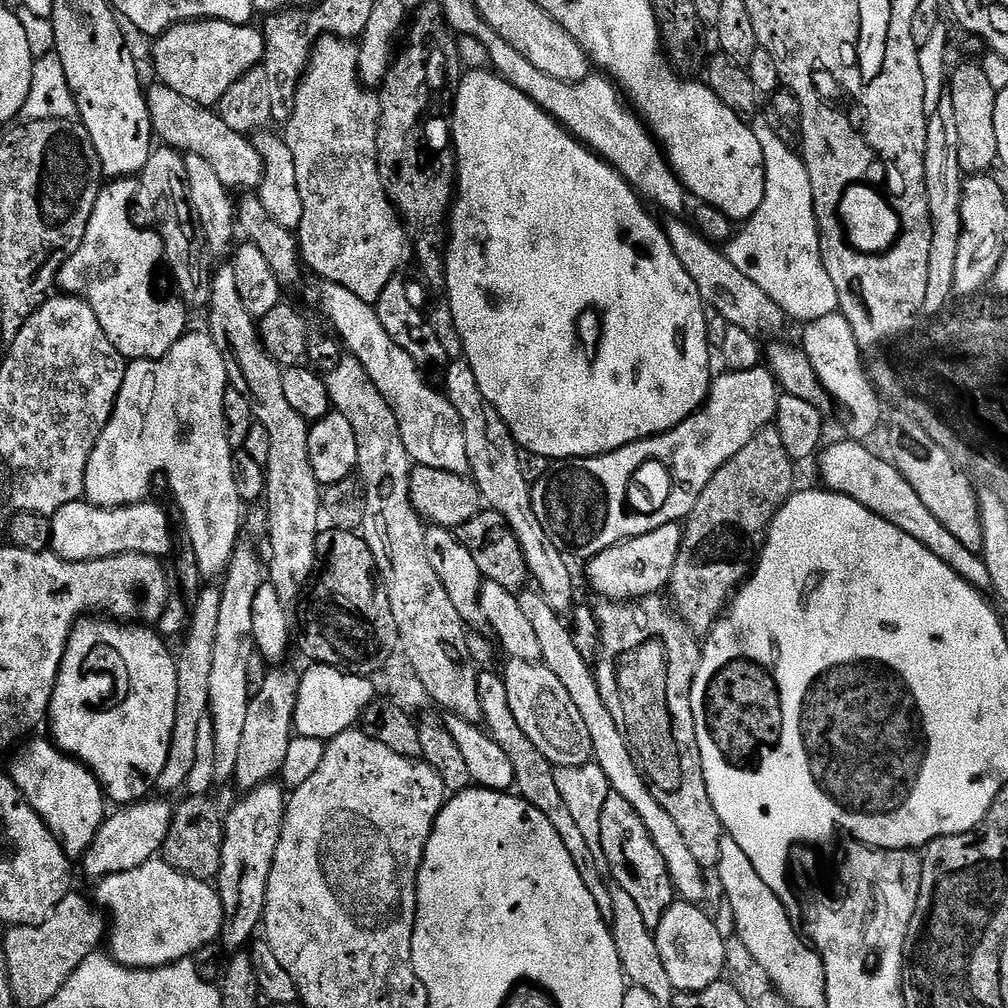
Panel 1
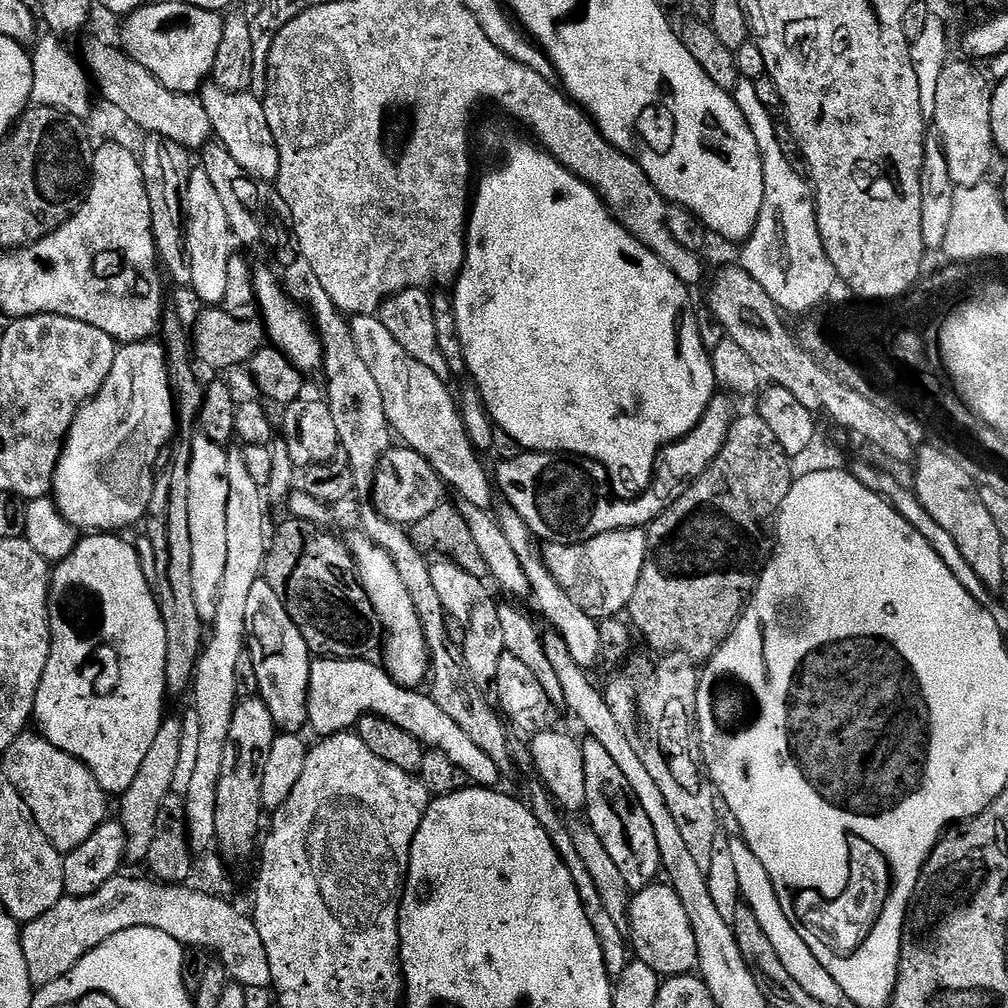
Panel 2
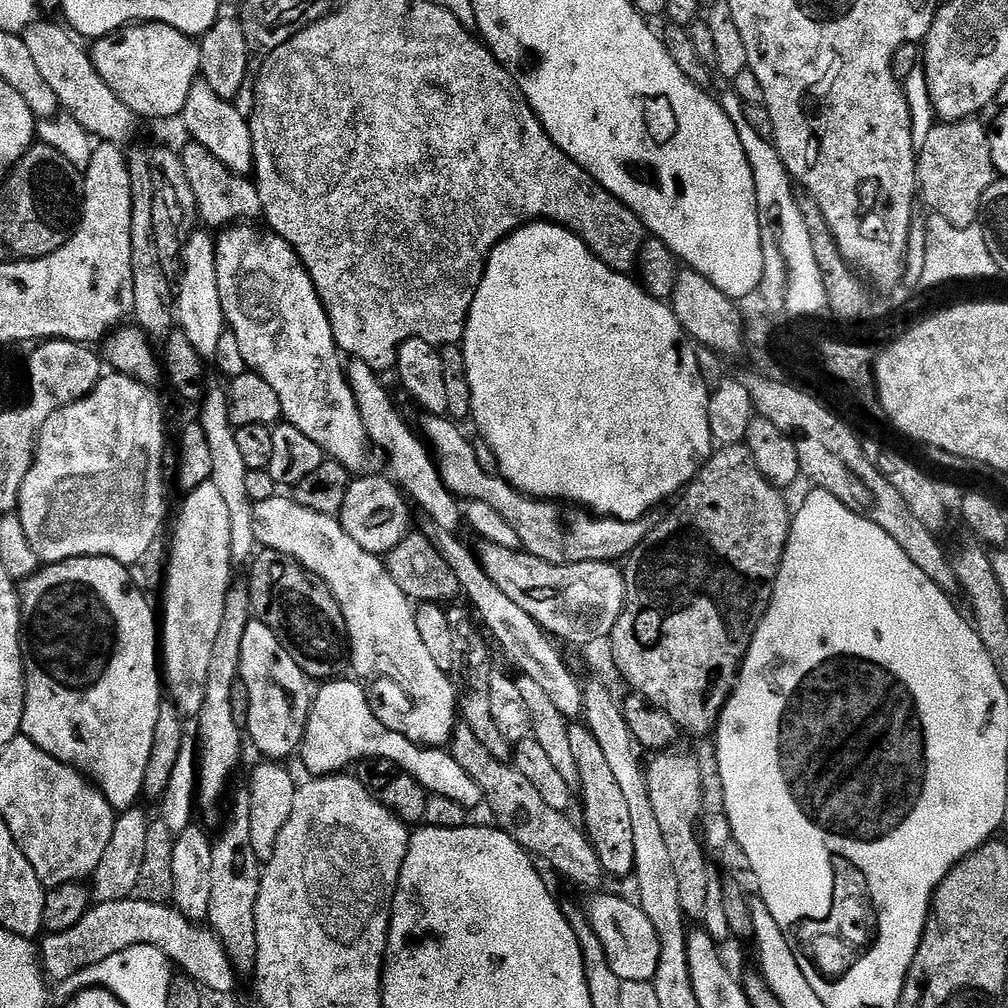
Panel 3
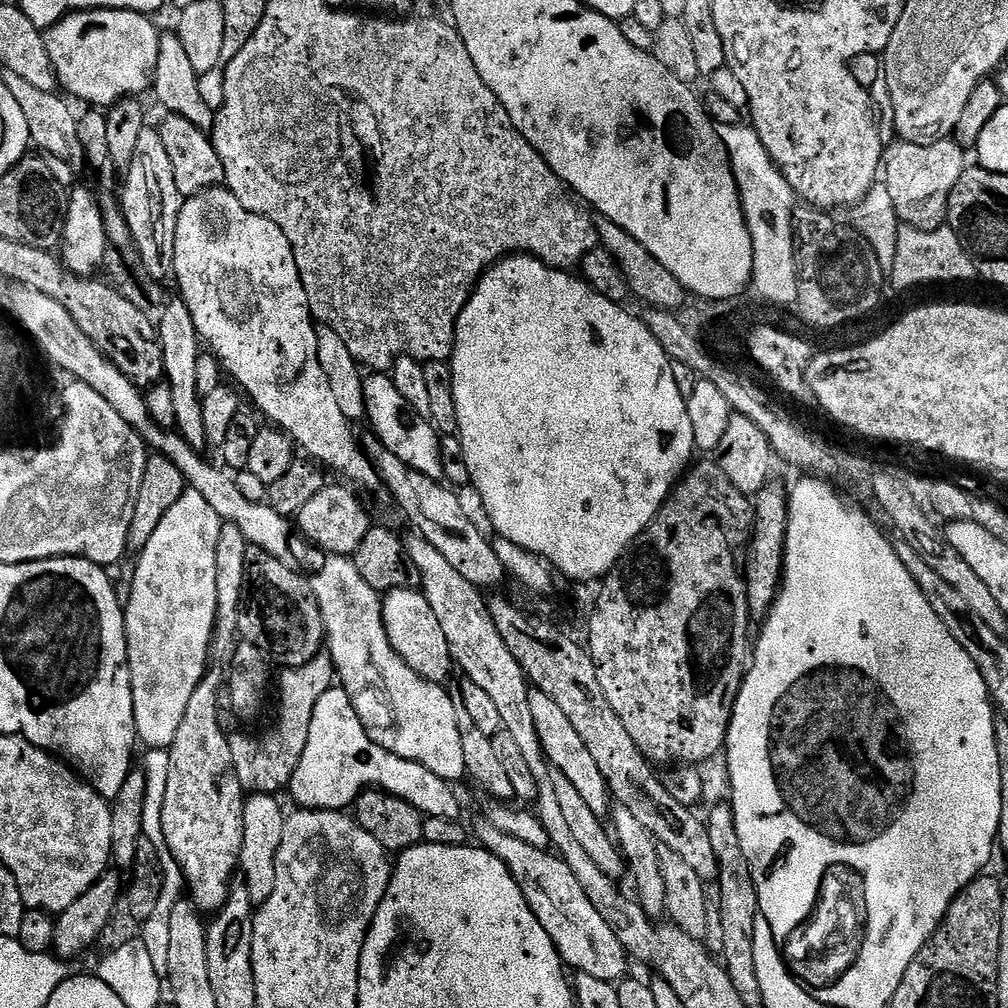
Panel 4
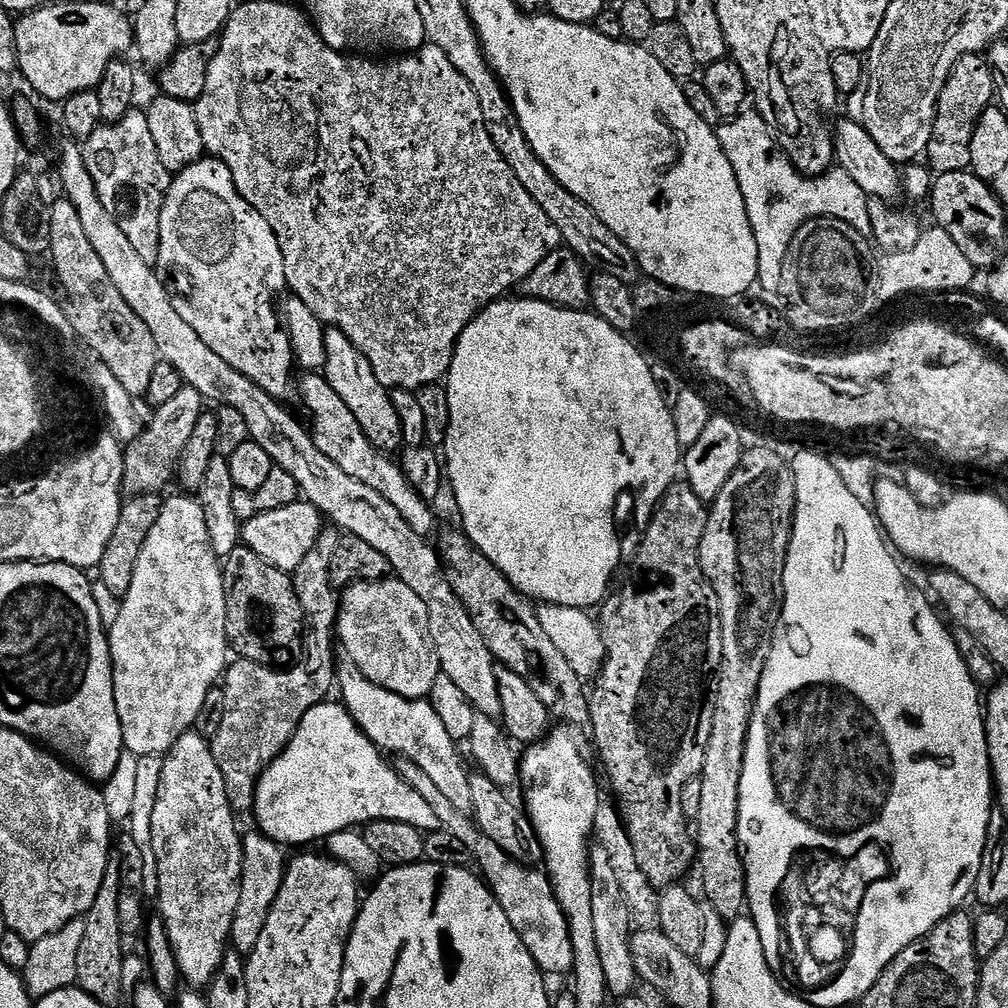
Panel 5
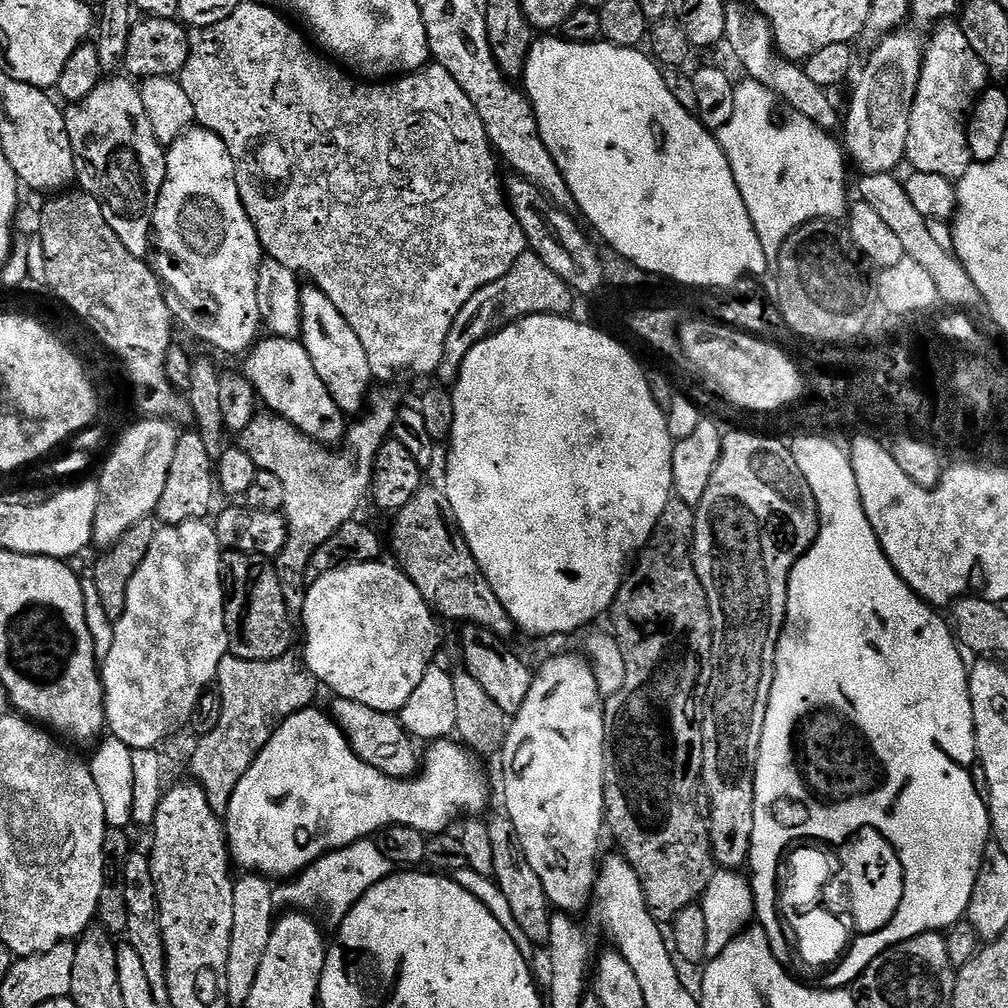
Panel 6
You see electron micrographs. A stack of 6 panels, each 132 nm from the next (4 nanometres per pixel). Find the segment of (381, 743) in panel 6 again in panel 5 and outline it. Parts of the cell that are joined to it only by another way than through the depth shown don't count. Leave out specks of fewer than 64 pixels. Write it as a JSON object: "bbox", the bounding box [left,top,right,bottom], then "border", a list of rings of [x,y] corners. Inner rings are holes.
{"bbox":[394,758,573,976],"border":[[[400,758],[395,761],[394,767],[396,773],[410,787],[418,790],[418,794],[422,794],[426,802],[430,802],[434,814],[438,814],[440,819],[440,828],[456,835],[466,844],[475,865],[477,863],[479,866],[477,869],[481,877],[495,895],[502,910],[506,913],[506,918],[509,919],[514,930],[517,930],[523,945],[530,950],[531,956],[541,971],[550,976],[551,974],[567,975],[573,966],[573,943],[570,942],[568,919],[562,913],[547,873],[541,869],[538,871],[528,868],[529,865],[513,859],[496,842],[486,837],[469,813],[458,810],[458,806],[450,802],[450,798],[445,798],[438,791],[437,784],[426,775],[426,770],[422,770],[422,766],[418,766],[410,759]]]}

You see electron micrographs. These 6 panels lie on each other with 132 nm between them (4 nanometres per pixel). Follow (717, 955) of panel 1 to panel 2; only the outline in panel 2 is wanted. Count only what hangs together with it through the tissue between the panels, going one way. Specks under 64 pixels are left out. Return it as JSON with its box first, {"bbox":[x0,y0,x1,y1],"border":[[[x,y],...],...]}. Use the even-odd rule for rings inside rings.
{"bbox":[630,886,697,978],"border":[[[671,886],[652,888],[645,896],[633,895],[630,900],[630,925],[632,924],[632,948],[637,952],[639,963],[650,966],[661,978],[685,976],[697,967],[694,932],[691,930],[690,918],[686,914],[686,906],[682,906],[682,898]]]}

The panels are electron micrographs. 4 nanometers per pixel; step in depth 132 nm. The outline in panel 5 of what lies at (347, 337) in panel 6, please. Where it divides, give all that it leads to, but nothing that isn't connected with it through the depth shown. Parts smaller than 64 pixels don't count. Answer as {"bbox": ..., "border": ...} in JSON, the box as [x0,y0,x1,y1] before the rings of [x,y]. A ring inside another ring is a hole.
{"bbox":[322,328,403,452],"border":[[[328,328],[326,331],[326,362],[322,369],[323,375],[334,386],[338,398],[350,406],[354,418],[358,418],[358,426],[362,426],[366,436],[375,447],[383,452],[397,451],[403,445],[403,434],[400,430],[398,410],[389,396],[389,389],[378,382],[370,362],[360,353],[358,346],[342,334],[342,330]]]}

